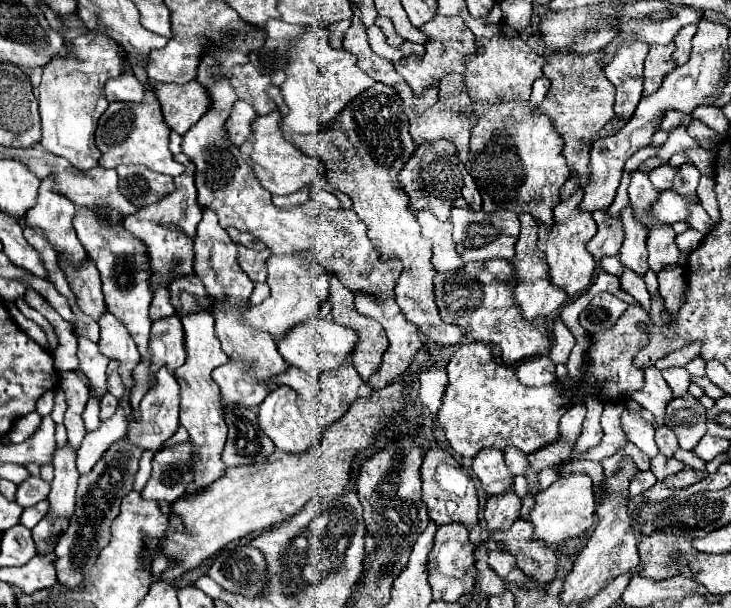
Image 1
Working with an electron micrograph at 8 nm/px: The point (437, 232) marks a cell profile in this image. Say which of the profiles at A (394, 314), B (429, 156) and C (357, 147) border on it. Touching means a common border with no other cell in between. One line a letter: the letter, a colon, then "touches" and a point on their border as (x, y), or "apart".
A: apart
B: touches (433, 215)
C: touches (430, 243)

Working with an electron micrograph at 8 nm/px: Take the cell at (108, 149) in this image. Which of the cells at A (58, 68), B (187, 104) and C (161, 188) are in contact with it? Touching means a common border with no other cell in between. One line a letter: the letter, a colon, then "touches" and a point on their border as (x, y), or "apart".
A: touches (95, 133)
B: touches (160, 105)
C: touches (147, 168)

